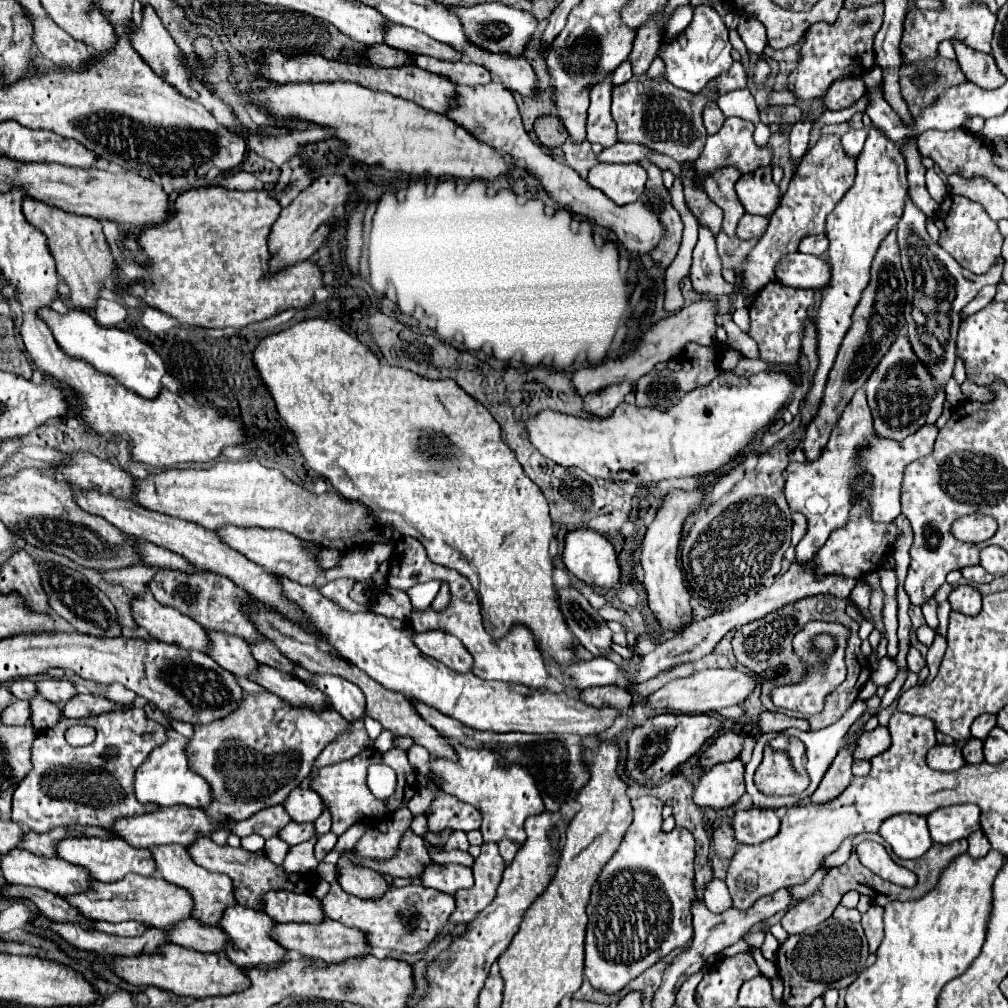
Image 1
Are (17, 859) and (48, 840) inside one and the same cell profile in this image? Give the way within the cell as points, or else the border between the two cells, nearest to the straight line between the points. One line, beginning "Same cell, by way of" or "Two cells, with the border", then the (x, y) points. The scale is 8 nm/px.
Two cells, with the border (20, 847), (24, 848), (25, 850), (28, 850), (29, 852), (32, 852), (34, 855), (37, 856), (44, 856), (45, 858), (58, 857)

